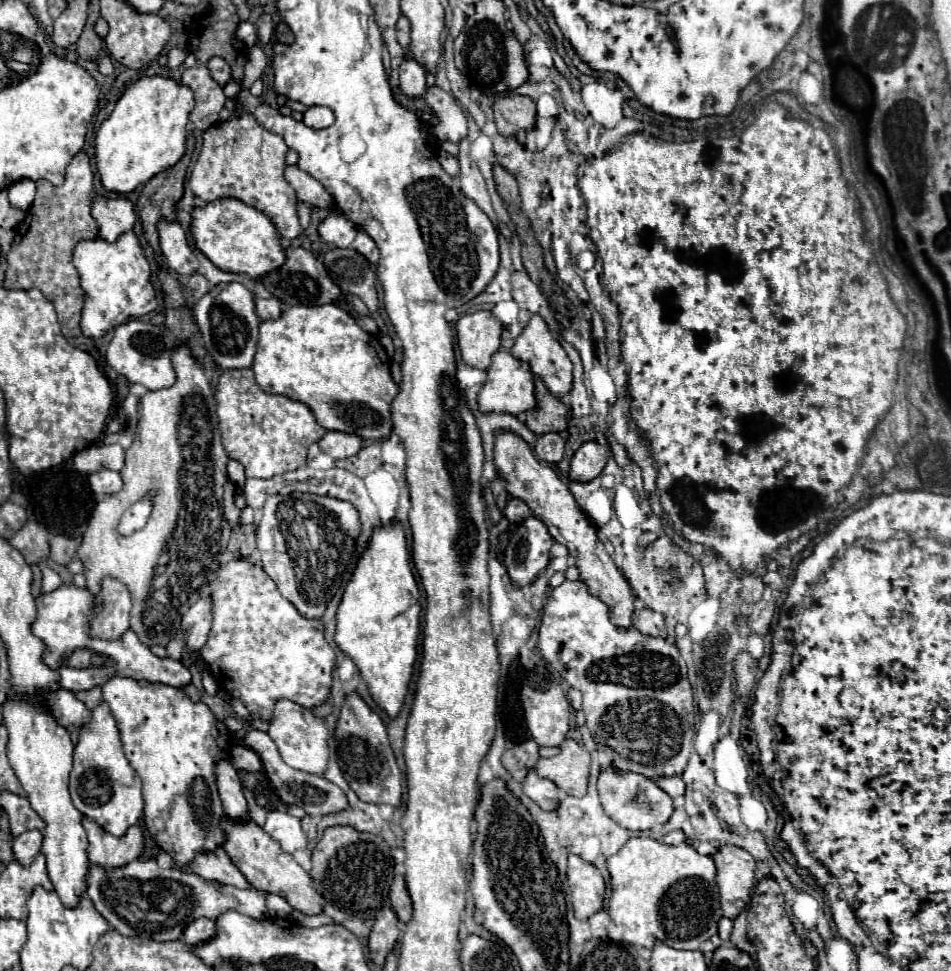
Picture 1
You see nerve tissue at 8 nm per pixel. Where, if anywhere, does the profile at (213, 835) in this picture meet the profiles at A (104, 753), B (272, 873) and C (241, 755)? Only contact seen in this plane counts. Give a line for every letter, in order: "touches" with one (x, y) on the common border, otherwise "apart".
A: touches (126, 756)
B: touches (224, 831)
C: touches (229, 752)

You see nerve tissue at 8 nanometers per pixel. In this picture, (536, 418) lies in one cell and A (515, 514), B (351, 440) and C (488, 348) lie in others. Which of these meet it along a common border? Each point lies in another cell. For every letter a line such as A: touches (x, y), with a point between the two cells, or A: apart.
A: apart
B: apart
C: apart

